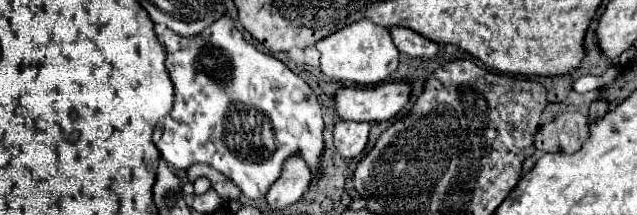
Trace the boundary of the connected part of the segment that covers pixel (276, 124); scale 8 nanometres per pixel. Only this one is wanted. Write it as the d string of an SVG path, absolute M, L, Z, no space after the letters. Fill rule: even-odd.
M224 16L216 20L194 38L184 38L166 30L160 36L160 42L166 50L166 70L174 84L174 106L154 128L152 140L168 164L178 170L186 170L198 162L208 164L230 178L248 198L262 198L280 178L282 162L296 152L302 152L312 172L320 170L324 122L316 94L284 62L248 44L232 18Z

